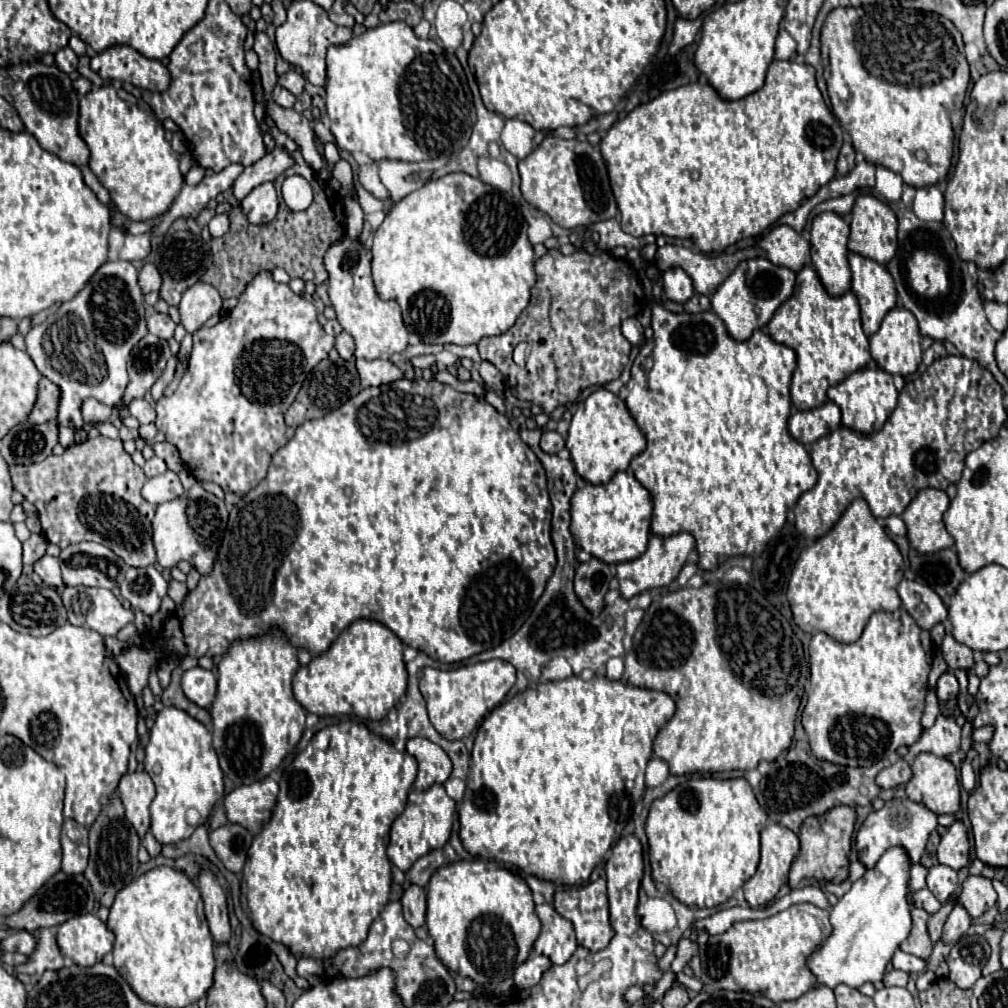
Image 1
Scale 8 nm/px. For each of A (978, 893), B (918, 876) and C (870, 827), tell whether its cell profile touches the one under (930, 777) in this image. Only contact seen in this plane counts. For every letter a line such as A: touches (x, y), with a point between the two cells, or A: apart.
A: apart
B: apart
C: touches (922, 805)

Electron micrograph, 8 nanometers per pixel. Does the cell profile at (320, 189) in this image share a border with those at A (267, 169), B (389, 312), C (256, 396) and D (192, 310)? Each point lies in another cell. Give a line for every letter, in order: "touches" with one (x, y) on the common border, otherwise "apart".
A: touches (292, 159)
B: touches (324, 254)
C: touches (252, 280)
D: touches (214, 287)

